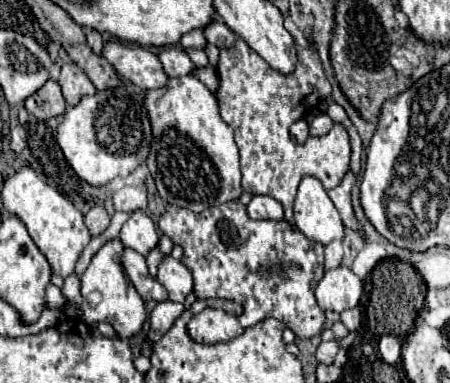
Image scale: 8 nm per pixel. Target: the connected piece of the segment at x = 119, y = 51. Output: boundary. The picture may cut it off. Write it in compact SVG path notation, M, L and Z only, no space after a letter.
M109 39L103 43L103 57L123 79L135 83L141 89L157 89L167 83L167 75L157 55L145 47Z

